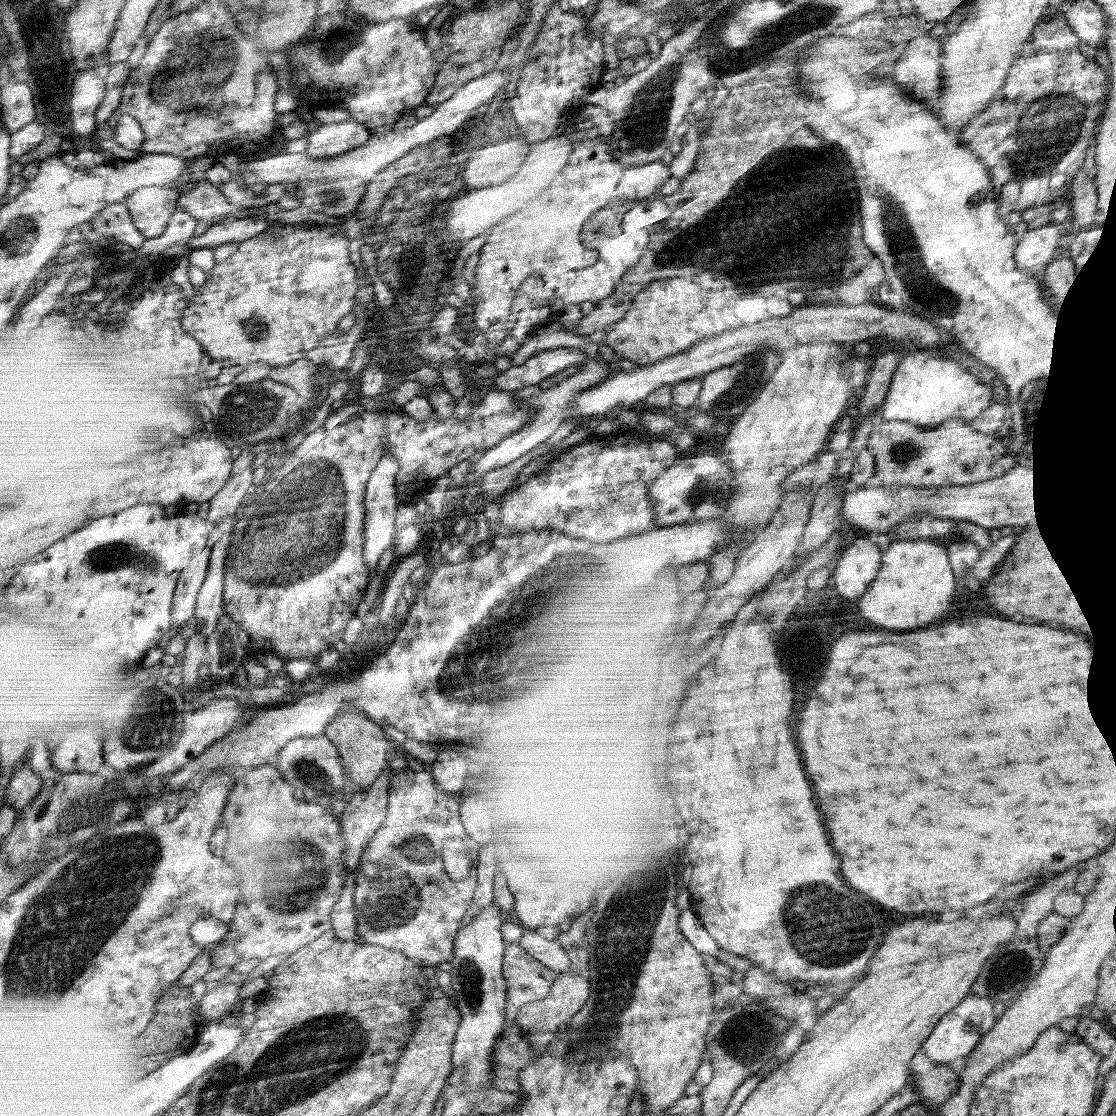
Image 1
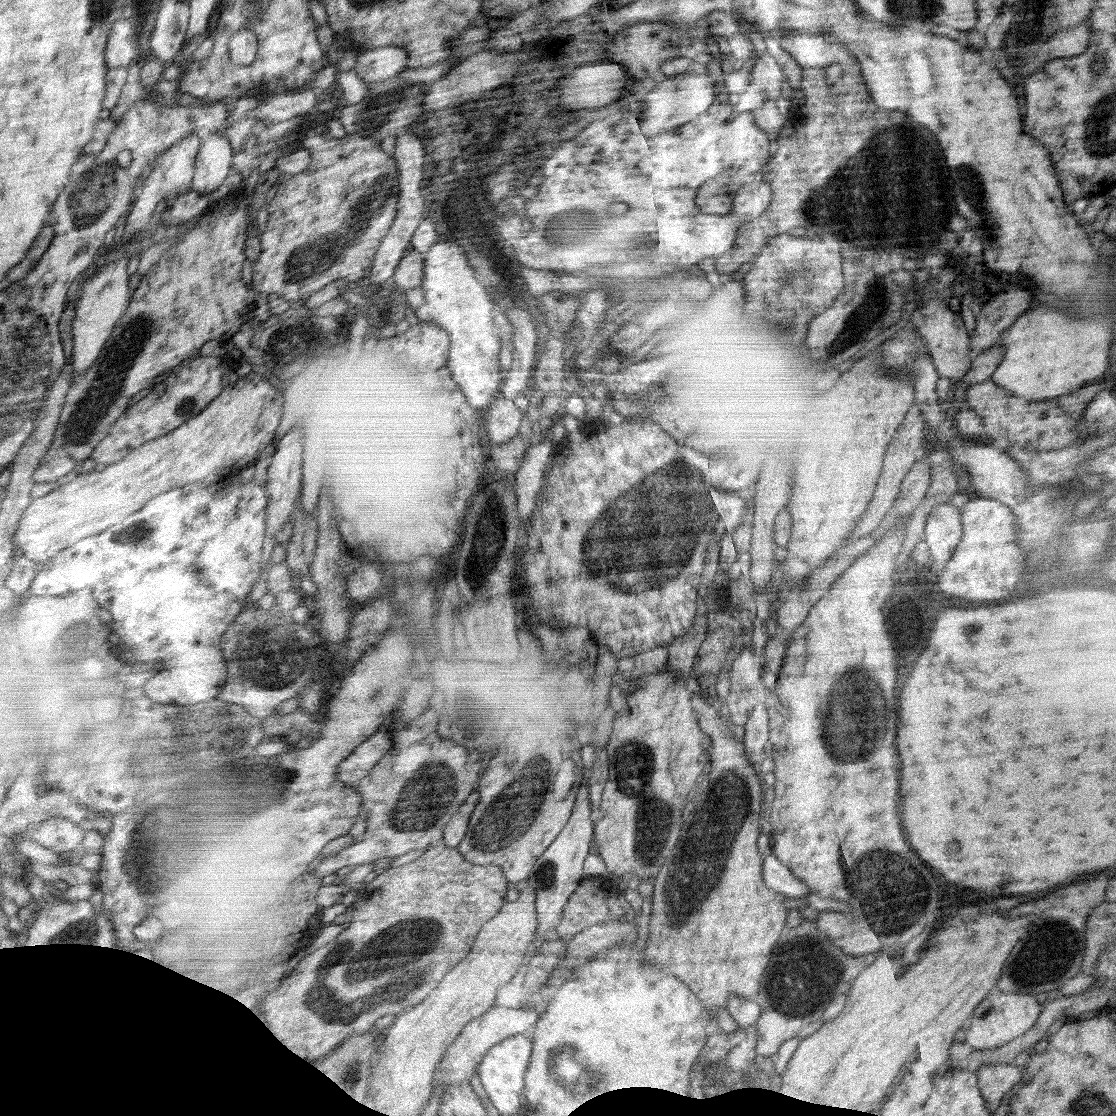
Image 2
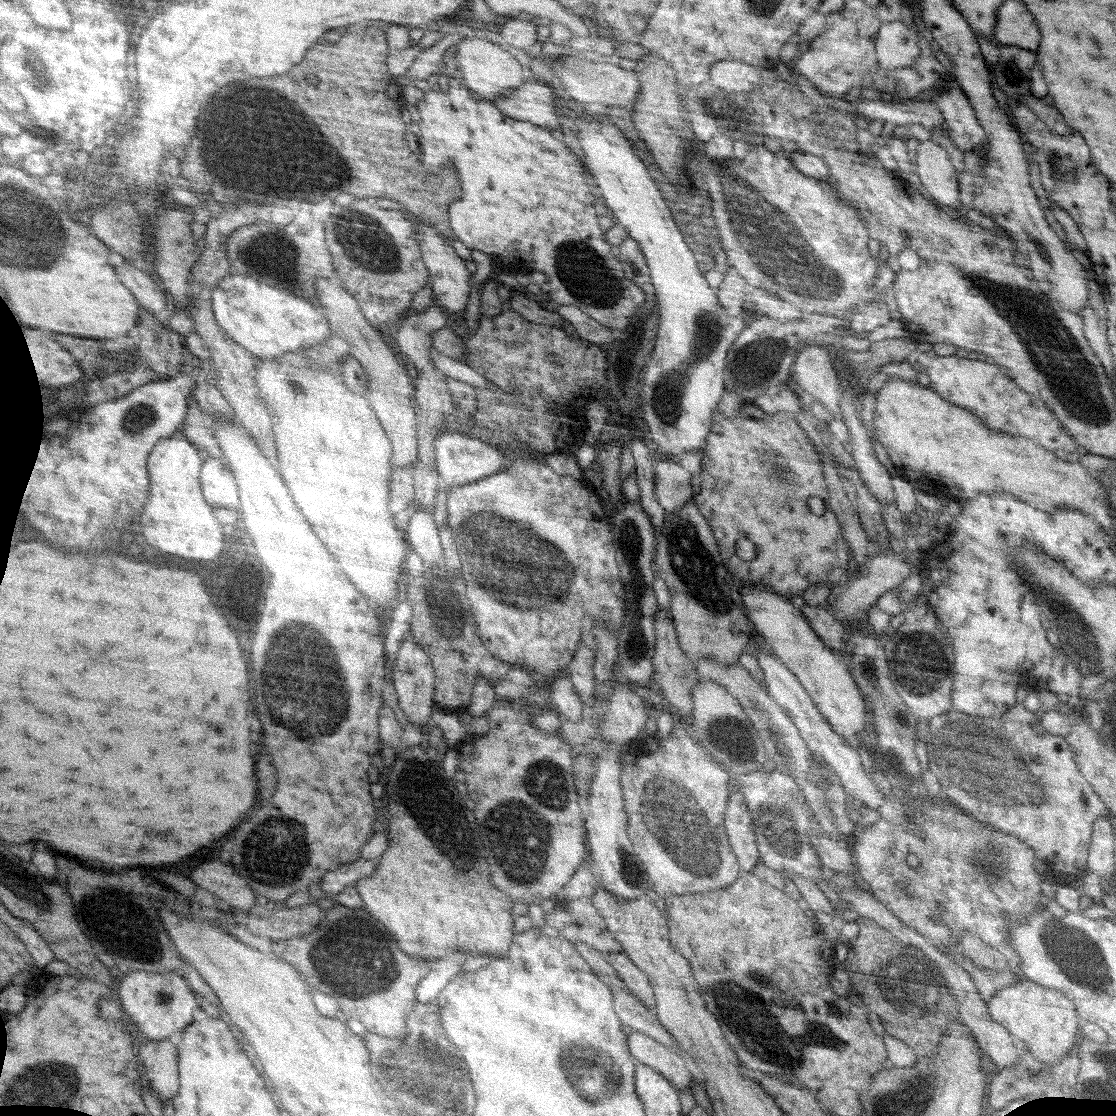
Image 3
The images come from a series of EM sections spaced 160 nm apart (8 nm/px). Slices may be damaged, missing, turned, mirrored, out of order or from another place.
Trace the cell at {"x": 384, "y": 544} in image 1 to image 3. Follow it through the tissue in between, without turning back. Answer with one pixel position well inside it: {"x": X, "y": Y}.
{"x": 683, "y": 384}

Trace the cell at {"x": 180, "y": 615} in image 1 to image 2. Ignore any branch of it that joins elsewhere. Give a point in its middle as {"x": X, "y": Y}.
{"x": 282, "y": 485}

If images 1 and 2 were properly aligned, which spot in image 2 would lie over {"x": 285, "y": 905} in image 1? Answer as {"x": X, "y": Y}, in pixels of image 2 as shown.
{"x": 410, "y": 819}

